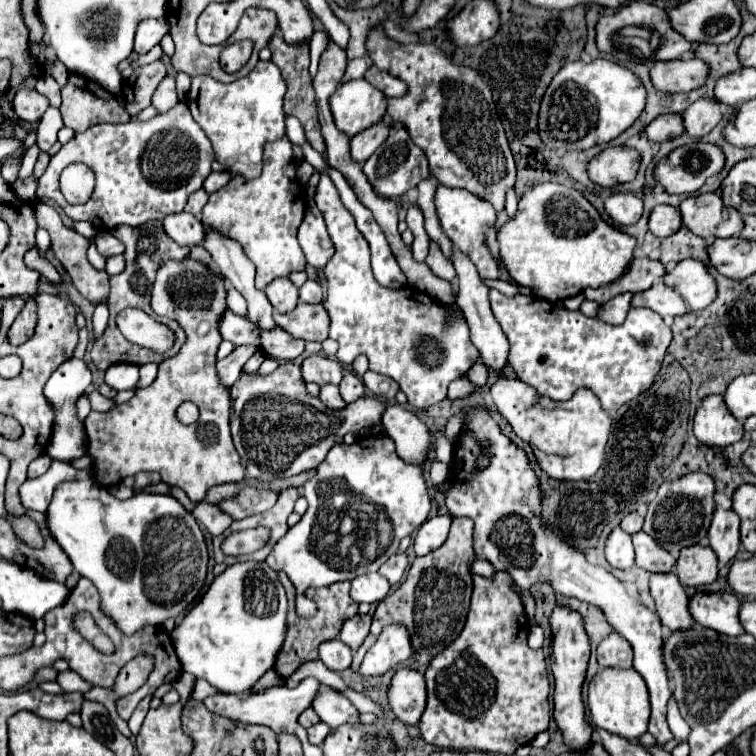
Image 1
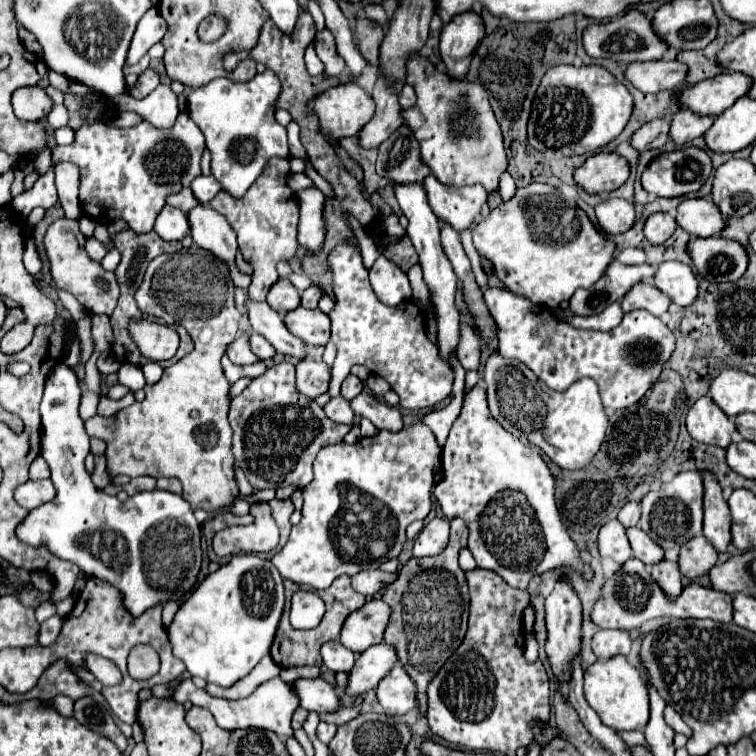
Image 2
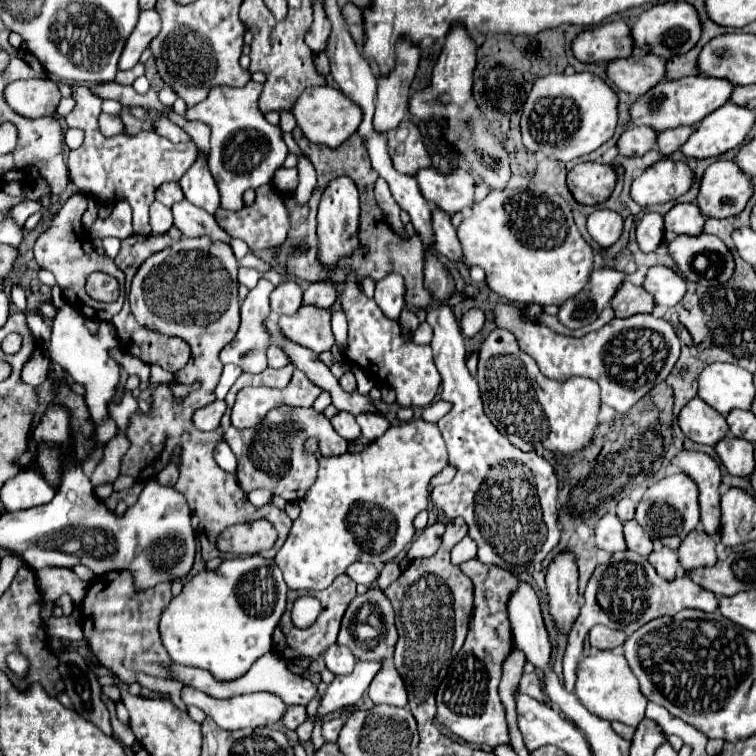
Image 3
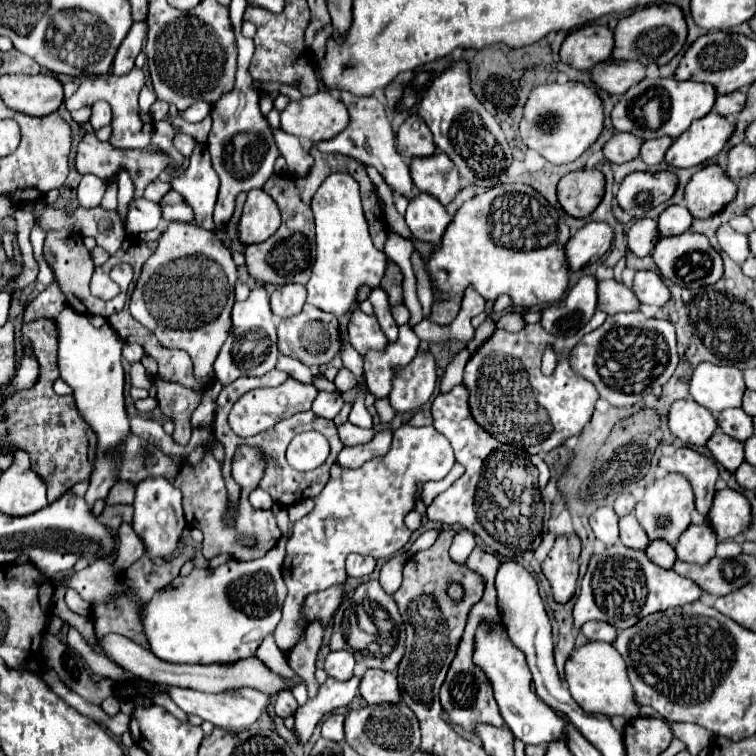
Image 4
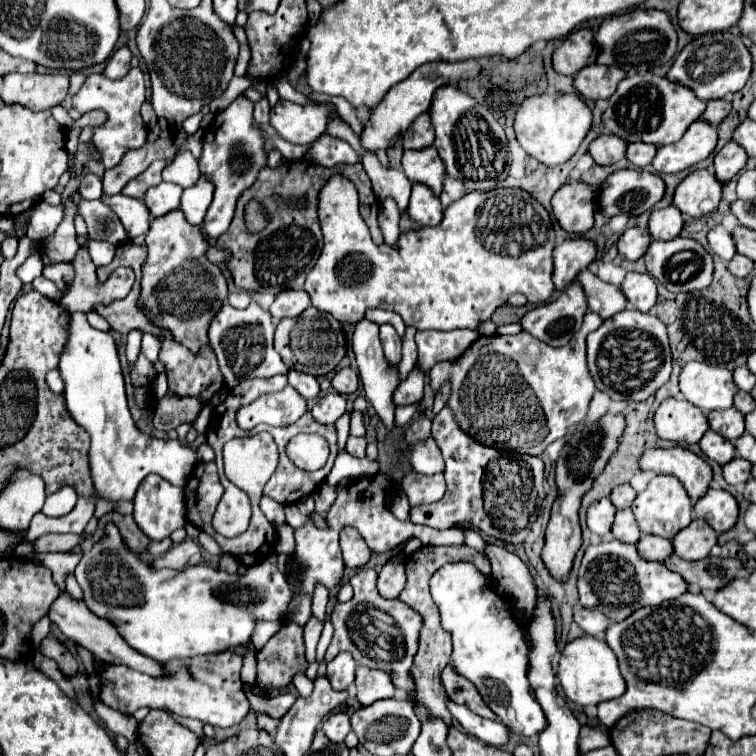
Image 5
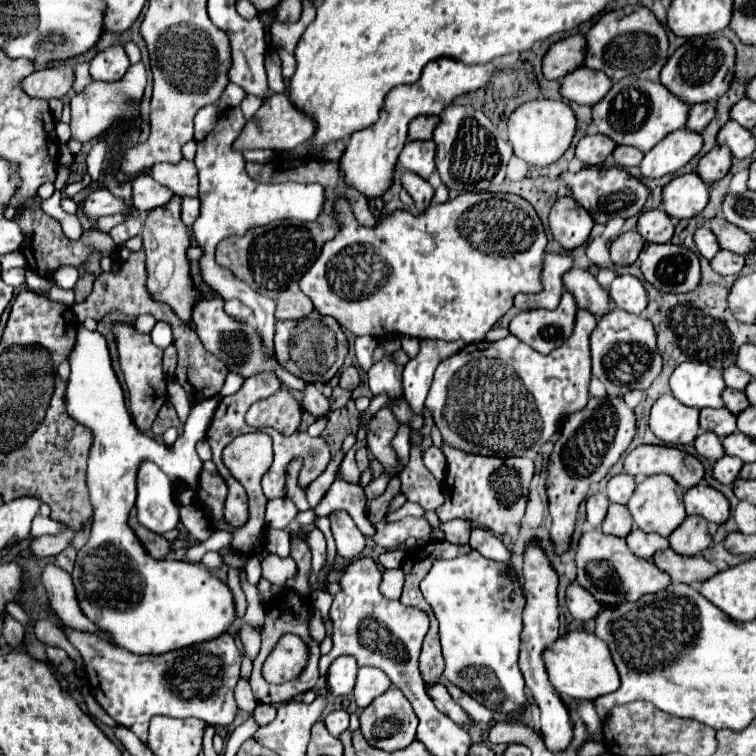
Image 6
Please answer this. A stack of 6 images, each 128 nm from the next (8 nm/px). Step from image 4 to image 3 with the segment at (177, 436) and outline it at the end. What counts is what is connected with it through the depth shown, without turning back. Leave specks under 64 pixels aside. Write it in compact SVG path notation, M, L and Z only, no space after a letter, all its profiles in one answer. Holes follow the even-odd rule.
M120 348L111 349L109 356L116 360L130 376L136 375L141 382L148 382L150 378L150 365L140 358L122 351ZM174 460L172 464L168 464L158 476L156 480L162 484L162 486L174 486L176 480L178 480L178 460Z

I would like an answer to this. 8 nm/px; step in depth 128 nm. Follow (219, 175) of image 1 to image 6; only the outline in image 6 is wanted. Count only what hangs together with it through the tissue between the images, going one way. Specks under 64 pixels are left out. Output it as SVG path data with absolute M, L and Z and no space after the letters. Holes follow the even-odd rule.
M184 196L182 198L182 222L186 226L192 226L194 220L198 218L198 214L200 214L200 200Z

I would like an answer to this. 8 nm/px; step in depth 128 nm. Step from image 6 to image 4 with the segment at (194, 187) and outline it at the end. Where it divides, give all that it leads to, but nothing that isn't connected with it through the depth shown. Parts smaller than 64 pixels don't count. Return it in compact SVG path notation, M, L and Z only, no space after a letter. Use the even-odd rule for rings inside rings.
M176 134L174 136L174 146L184 154L184 156L190 156L192 154L192 148L196 146L196 140L188 134Z

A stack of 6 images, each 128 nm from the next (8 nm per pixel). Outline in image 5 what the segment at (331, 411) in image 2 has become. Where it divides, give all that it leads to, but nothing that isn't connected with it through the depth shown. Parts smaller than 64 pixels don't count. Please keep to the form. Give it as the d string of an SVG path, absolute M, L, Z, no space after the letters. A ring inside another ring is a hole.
M348 436L348 442L346 442L346 452L352 452L352 456L364 456L366 452L366 436Z

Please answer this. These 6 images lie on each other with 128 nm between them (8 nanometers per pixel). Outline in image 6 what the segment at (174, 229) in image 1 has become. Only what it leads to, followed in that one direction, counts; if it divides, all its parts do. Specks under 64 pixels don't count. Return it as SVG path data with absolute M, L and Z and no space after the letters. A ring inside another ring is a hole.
M106 188L102 190L94 190L86 200L84 200L84 212L86 216L92 218L100 218L100 216L108 216L108 214L116 214L116 212L130 212L130 206L126 200L112 196Z

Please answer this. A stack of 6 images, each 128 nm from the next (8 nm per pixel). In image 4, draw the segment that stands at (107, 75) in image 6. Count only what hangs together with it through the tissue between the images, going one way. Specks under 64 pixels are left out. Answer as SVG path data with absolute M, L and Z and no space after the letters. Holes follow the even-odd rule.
M140 20L140 22L132 24L128 36L124 38L122 46L118 48L118 54L116 54L114 66L112 66L112 74L122 76L122 74L128 74L134 68L134 60L144 46L146 34L148 34L148 22L146 20Z

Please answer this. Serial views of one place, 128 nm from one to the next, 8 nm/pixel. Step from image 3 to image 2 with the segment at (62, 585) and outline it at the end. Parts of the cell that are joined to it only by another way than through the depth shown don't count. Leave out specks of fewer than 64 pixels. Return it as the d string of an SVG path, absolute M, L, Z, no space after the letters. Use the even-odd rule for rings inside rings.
M34 572L34 574L32 574L32 584L34 584L36 588L40 588L42 592L52 592L52 590L54 590L54 584L52 584L50 576L44 574L44 572Z

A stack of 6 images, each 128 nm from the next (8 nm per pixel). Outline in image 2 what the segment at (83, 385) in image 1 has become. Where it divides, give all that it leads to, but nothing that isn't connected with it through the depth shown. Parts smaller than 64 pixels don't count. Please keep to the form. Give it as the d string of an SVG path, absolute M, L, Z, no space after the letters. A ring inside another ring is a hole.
M56 364L48 374L40 406L40 454L52 470L56 498L32 510L28 520L20 526L18 536L32 546L48 546L50 552L74 562L84 574L118 588L124 608L134 618L158 604L166 604L168 600L180 604L182 594L186 598L194 588L202 566L200 524L196 522L190 504L178 494L156 488L150 492L138 492L126 502L120 502L116 496L108 496L92 484L90 474L84 468L84 458L90 452L90 438L78 416L80 394L82 386L74 368ZM160 526L166 526L166 530L152 530Z

